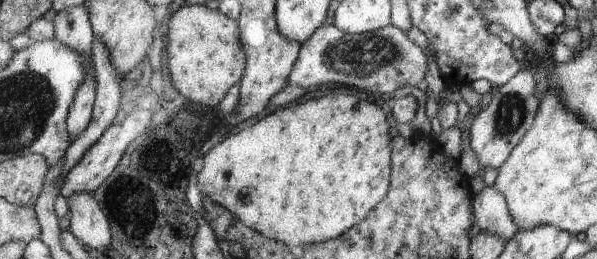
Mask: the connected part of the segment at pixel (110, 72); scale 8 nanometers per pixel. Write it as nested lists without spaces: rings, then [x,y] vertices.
[[[94,38],[93,52],[91,52],[91,60],[93,60],[93,71],[95,76],[96,97],[94,100],[94,107],[92,110],[92,117],[87,125],[87,128],[76,138],[72,139],[68,146],[68,152],[63,158],[63,175],[65,176],[79,160],[85,156],[85,152],[99,140],[99,137],[111,126],[115,119],[119,109],[121,109],[121,93],[119,84],[121,84],[122,78],[119,78],[115,66],[111,64],[111,56],[109,56],[109,50],[107,46],[99,40]]]

